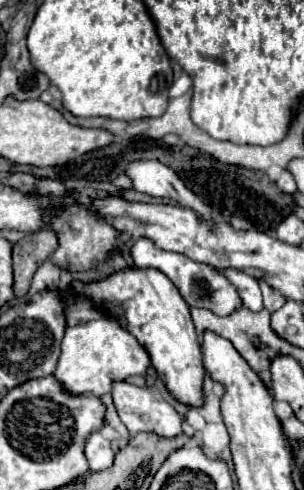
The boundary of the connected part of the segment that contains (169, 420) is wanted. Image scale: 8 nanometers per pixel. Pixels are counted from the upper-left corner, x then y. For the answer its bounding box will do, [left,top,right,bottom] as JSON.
[112,380,182,436]

